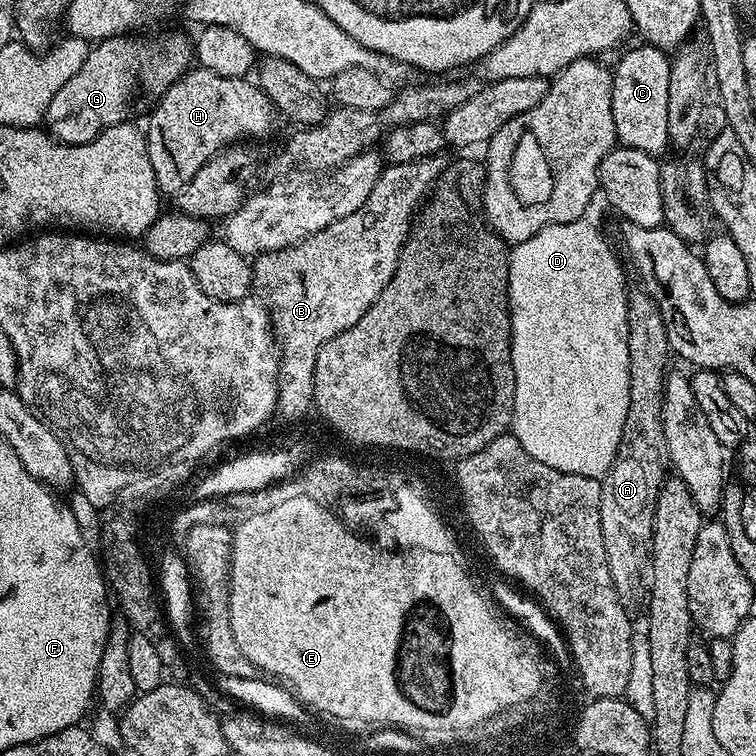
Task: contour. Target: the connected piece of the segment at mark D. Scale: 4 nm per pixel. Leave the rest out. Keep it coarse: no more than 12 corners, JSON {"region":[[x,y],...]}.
{"region":[[587,219],[508,253],[511,435],[600,478],[630,405],[624,272]]}

